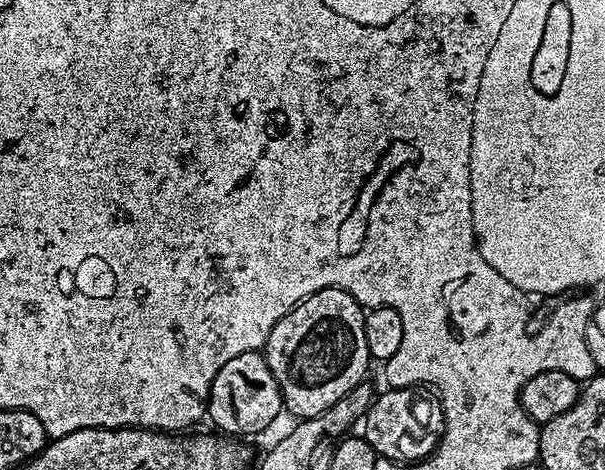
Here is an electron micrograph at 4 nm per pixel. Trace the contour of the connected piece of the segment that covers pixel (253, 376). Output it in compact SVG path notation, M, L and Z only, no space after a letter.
M260 352L238 354L238 358L230 358L222 370L214 378L208 395L207 419L217 424L221 433L233 438L249 438L264 432L284 408L284 399L280 393L274 374L270 374L270 366Z

